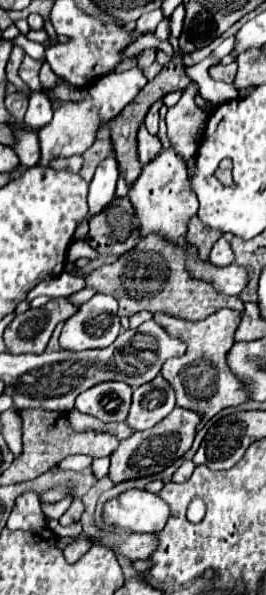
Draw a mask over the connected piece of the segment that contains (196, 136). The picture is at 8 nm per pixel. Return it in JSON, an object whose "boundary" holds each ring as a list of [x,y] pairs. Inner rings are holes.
{"boundary":[[[191,84],[183,92],[181,100],[173,108],[169,108],[165,116],[171,146],[185,160],[195,156],[197,144],[201,144],[201,132],[205,132],[205,120],[207,120],[207,114],[195,106],[193,96],[195,96],[195,88]]]}

